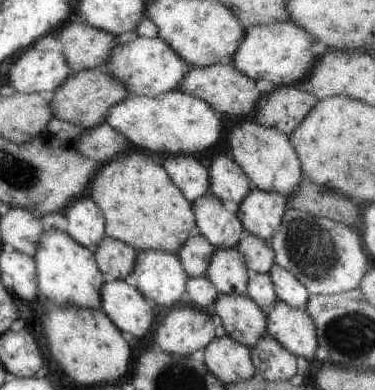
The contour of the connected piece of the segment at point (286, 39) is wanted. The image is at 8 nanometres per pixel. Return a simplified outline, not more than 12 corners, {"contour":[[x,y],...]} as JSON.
{"contour":[[289,22],[245,28],[231,66],[251,80],[294,86],[316,40]]}

